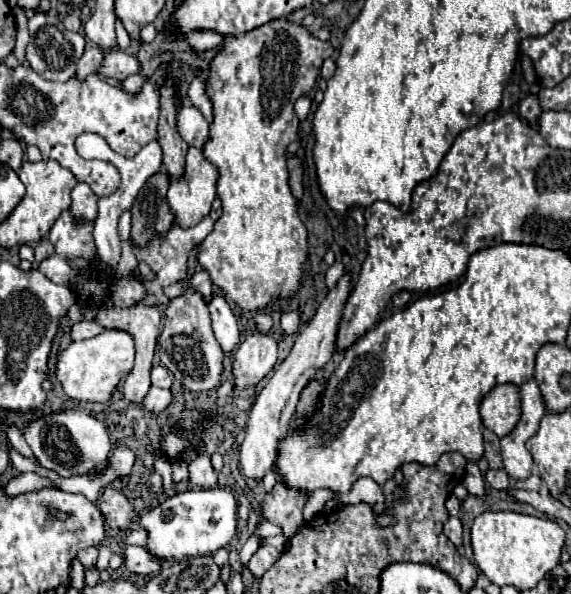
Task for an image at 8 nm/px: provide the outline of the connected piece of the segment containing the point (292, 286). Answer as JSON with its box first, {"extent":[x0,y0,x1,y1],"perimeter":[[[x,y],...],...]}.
{"extent":[198,18,334,312],"perimeter":[[[280,18],[280,20],[272,20],[240,38],[236,36],[230,36],[226,38],[226,46],[224,50],[210,62],[210,70],[206,72],[208,76],[208,96],[212,98],[212,104],[214,104],[214,120],[210,124],[210,138],[208,142],[204,144],[202,152],[204,152],[204,158],[208,162],[212,162],[218,170],[218,182],[216,182],[216,194],[218,198],[222,200],[222,216],[216,220],[214,224],[214,230],[212,234],[198,246],[198,262],[200,266],[210,274],[210,280],[212,284],[224,292],[226,298],[230,298],[232,302],[236,302],[244,312],[264,312],[264,310],[274,310],[274,312],[282,312],[282,304],[290,304],[292,296],[298,292],[300,288],[300,278],[302,278],[302,270],[304,270],[304,262],[308,258],[308,234],[306,234],[306,228],[296,212],[296,200],[290,192],[290,186],[288,186],[288,170],[286,170],[286,146],[296,140],[298,136],[298,118],[294,114],[294,102],[298,96],[302,94],[310,94],[310,90],[314,88],[316,84],[316,78],[320,74],[320,68],[322,68],[322,62],[326,58],[330,58],[334,52],[332,44],[330,42],[320,42],[316,38],[310,36],[310,32],[300,26],[300,24],[290,24],[286,18]]]}

